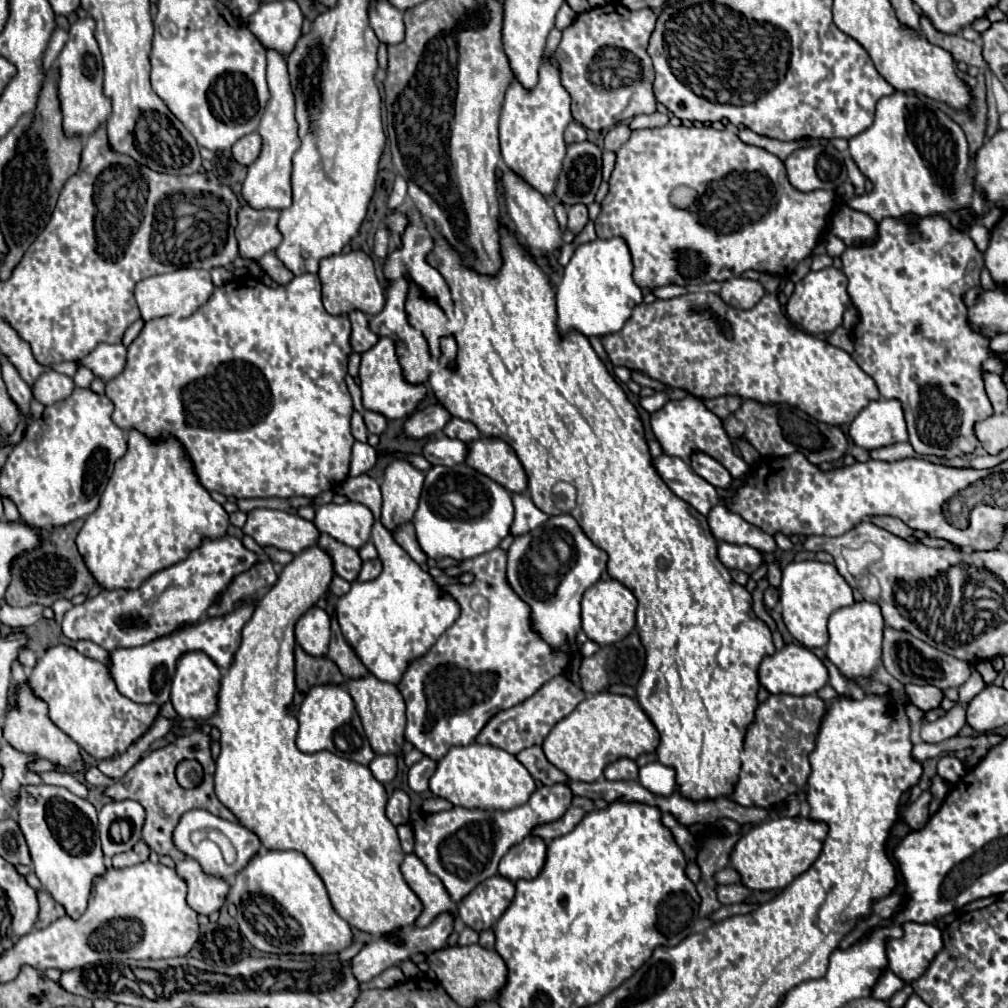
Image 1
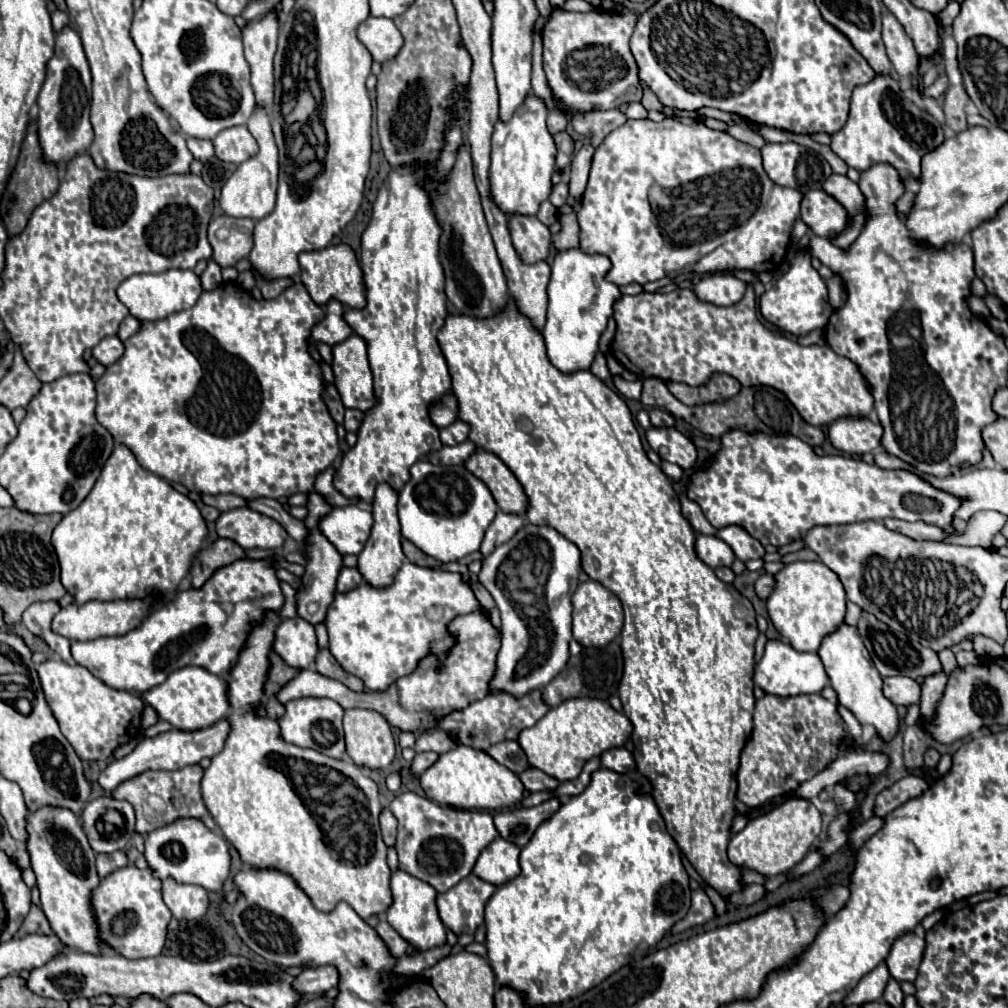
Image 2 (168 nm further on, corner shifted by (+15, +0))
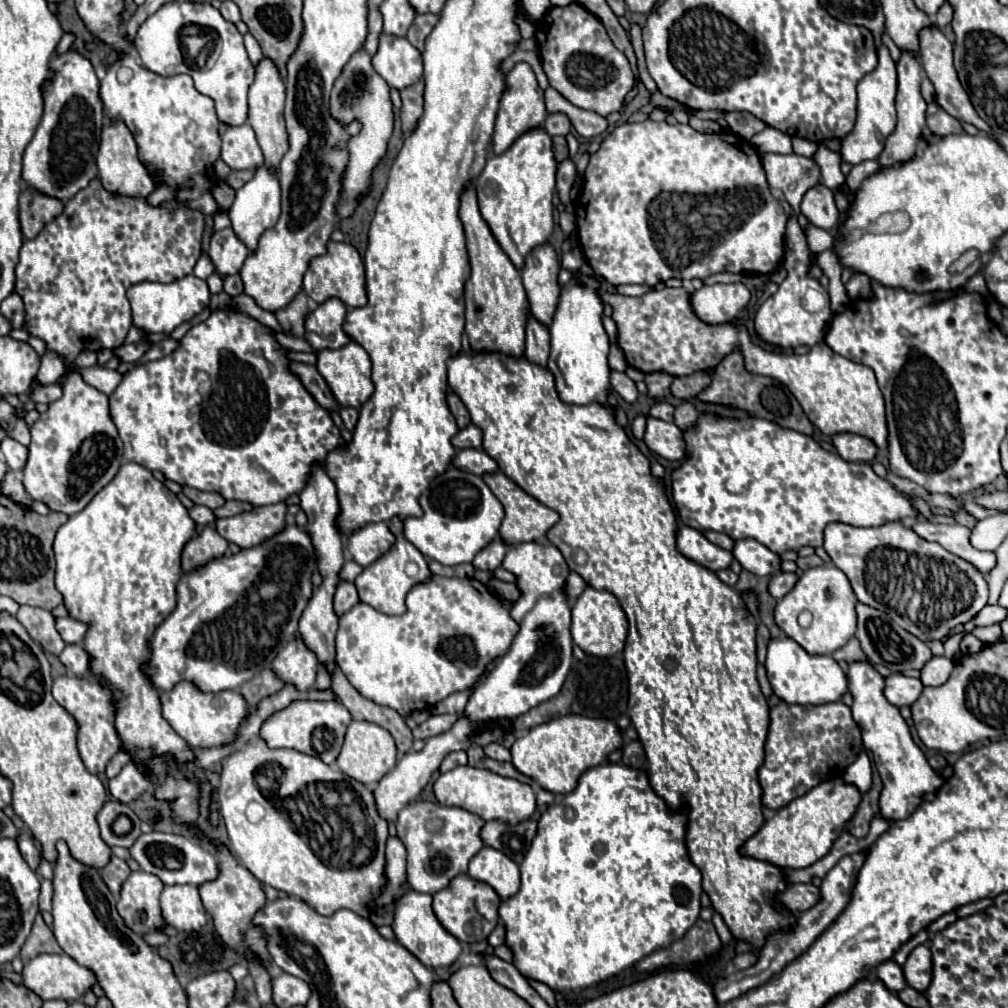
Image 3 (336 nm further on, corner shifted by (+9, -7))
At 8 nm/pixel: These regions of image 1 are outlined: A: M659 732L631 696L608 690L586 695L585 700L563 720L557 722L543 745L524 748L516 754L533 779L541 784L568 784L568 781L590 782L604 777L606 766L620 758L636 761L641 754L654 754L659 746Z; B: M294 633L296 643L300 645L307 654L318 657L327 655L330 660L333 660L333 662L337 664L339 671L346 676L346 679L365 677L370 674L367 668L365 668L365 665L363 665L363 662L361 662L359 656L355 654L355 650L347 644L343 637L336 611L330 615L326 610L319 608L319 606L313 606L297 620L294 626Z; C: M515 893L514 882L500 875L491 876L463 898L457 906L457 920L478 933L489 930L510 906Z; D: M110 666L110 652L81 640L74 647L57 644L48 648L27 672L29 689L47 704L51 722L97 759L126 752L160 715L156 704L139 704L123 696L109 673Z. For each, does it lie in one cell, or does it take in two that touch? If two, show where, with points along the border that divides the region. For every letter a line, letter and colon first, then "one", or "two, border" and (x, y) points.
A: two, border (542, 745), (544, 755), (570, 780)
B: two, border (330, 615), (330, 636), (326, 654)
C: one
D: two, border (74, 646), (80, 653), (97, 659), (108, 669)

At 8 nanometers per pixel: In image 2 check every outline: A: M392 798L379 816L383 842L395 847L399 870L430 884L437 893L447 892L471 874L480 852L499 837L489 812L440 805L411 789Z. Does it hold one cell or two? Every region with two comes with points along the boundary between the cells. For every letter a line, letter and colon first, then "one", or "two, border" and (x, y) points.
A: two, border (384, 805), (389, 809), (396, 821), (395, 846)

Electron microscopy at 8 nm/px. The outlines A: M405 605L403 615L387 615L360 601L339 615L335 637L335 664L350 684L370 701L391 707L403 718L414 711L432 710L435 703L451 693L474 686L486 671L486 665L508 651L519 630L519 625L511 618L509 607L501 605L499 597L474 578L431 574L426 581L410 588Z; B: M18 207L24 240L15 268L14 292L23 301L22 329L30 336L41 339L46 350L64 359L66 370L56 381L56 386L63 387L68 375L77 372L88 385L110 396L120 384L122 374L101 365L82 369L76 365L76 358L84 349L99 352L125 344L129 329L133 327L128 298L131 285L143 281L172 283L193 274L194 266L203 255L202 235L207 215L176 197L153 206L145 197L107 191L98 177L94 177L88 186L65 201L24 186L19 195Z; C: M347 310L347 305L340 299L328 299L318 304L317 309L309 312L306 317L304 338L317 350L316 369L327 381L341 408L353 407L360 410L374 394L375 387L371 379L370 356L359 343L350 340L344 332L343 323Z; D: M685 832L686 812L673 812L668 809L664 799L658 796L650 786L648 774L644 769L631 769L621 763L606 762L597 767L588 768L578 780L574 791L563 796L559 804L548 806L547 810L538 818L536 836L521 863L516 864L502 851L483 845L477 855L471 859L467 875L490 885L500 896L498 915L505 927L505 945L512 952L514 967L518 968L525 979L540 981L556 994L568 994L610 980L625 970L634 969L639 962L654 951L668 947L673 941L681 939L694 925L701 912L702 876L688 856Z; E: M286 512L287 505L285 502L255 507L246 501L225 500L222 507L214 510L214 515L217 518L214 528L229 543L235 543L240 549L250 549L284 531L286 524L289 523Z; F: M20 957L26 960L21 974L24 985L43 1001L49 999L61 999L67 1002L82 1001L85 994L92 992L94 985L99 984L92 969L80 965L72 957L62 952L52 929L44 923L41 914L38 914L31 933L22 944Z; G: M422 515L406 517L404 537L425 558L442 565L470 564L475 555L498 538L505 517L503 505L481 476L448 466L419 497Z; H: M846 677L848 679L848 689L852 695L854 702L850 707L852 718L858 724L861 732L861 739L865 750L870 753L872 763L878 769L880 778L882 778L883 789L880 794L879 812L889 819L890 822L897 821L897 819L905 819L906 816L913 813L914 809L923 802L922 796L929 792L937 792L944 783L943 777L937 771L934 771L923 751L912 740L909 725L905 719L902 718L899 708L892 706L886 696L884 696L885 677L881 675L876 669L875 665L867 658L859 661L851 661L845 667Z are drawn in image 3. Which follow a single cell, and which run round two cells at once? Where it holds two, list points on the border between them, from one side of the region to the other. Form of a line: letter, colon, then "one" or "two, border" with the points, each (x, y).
A: one
B: two, border (64, 201), (64, 206), (58, 216), (52, 218), (32, 238), (24, 239)
C: two, border (350, 341), (340, 348), (326, 348), (317, 352)
D: two, border (519, 864), (520, 885), (514, 894), (501, 900)
E: two, border (254, 508), (240, 514), (217, 518)
F: two, border (62, 953), (41, 953), (26, 960)
G: one
H: one

